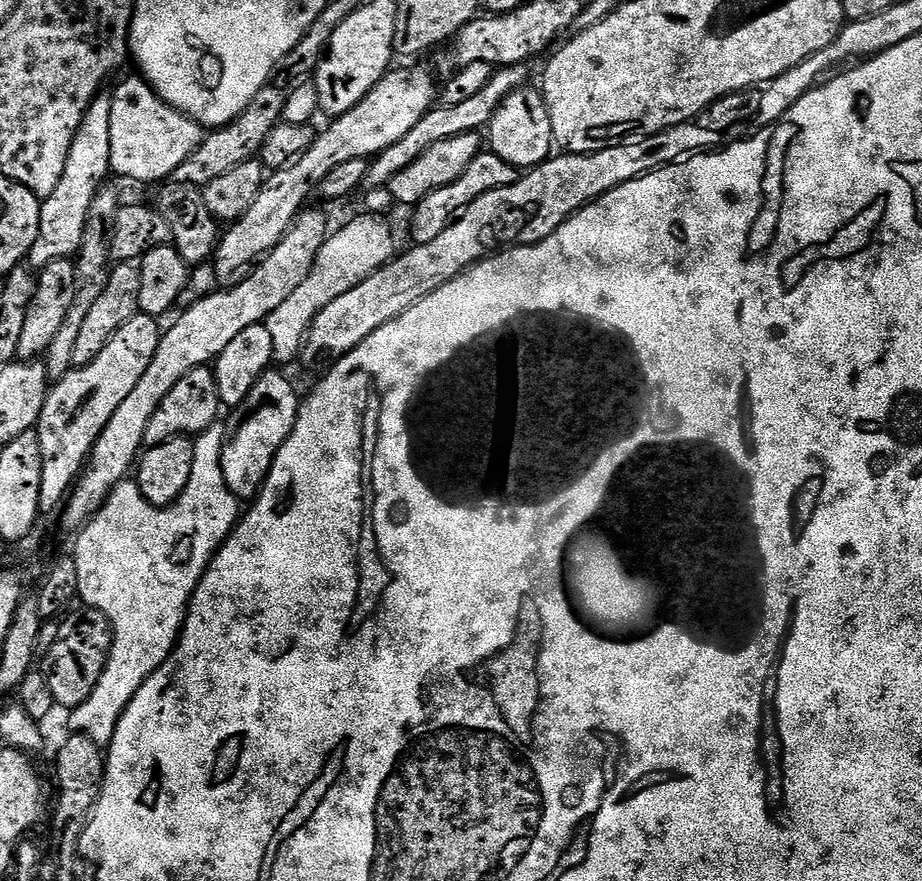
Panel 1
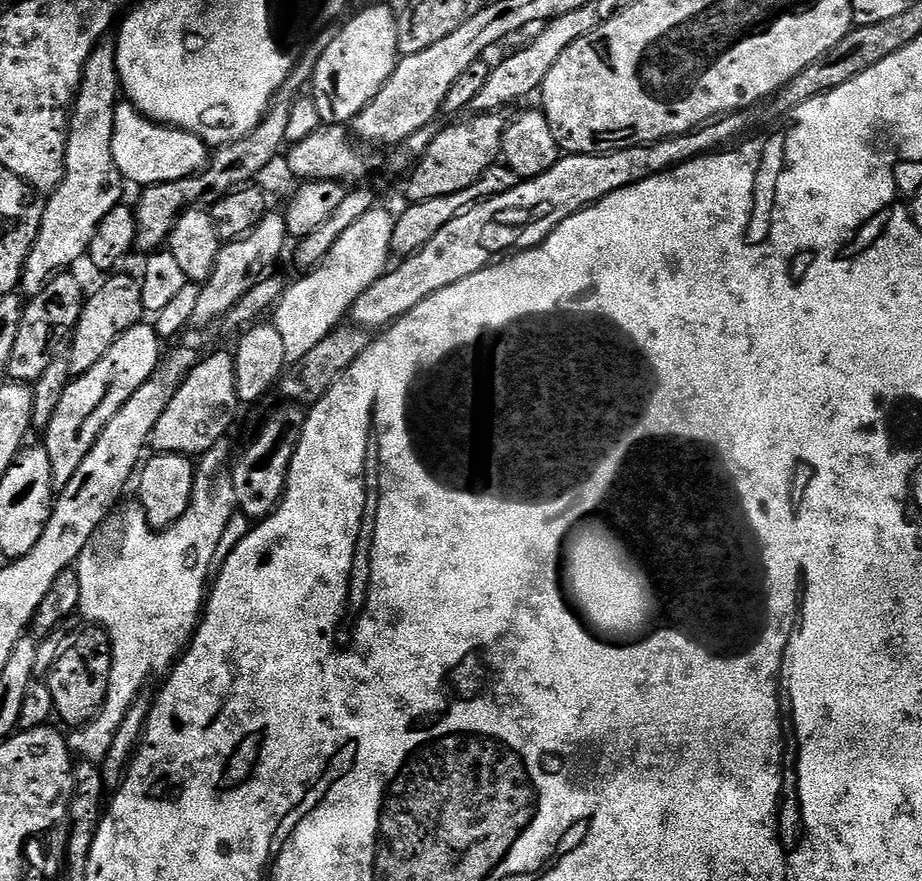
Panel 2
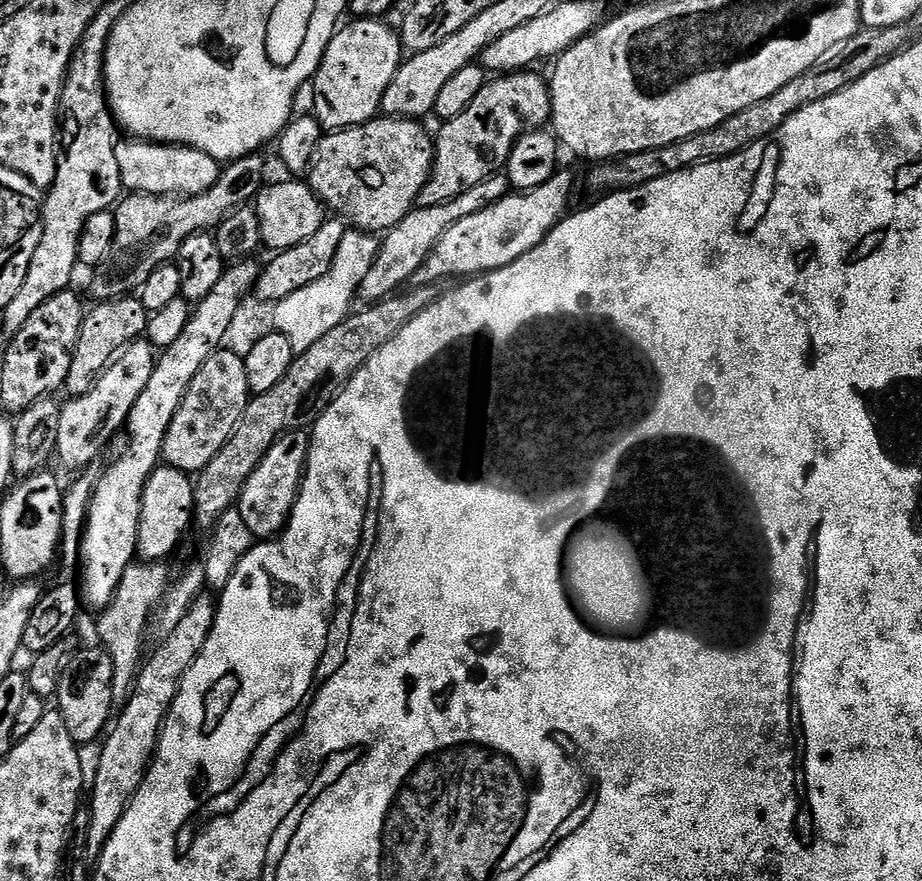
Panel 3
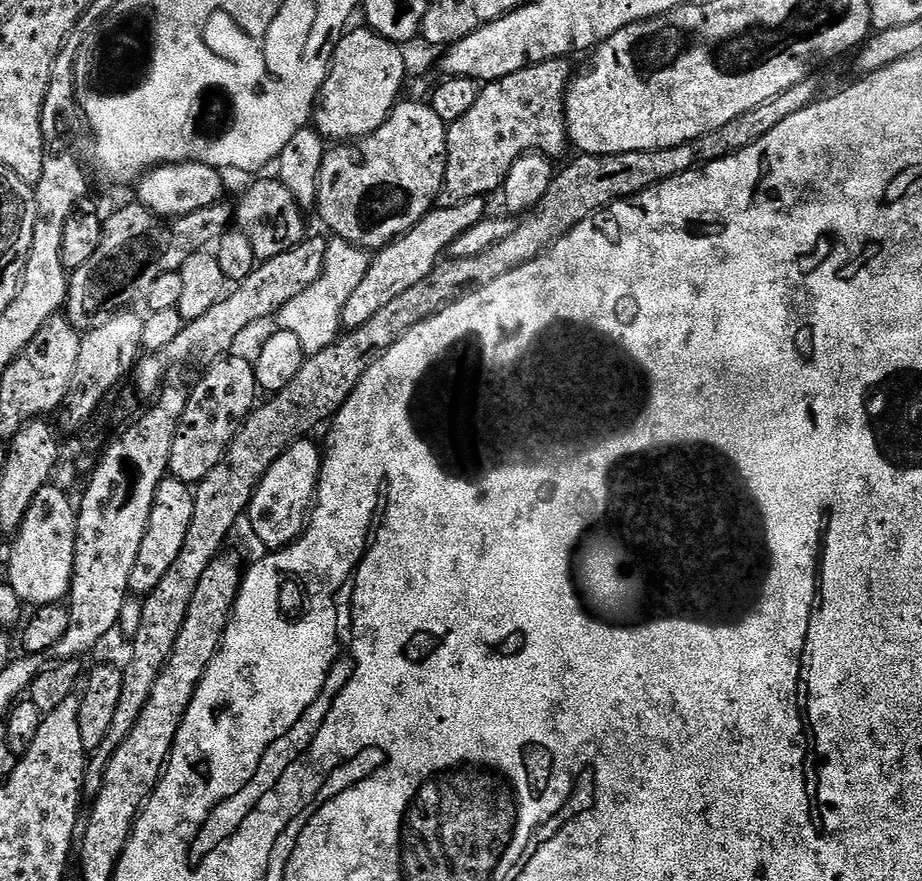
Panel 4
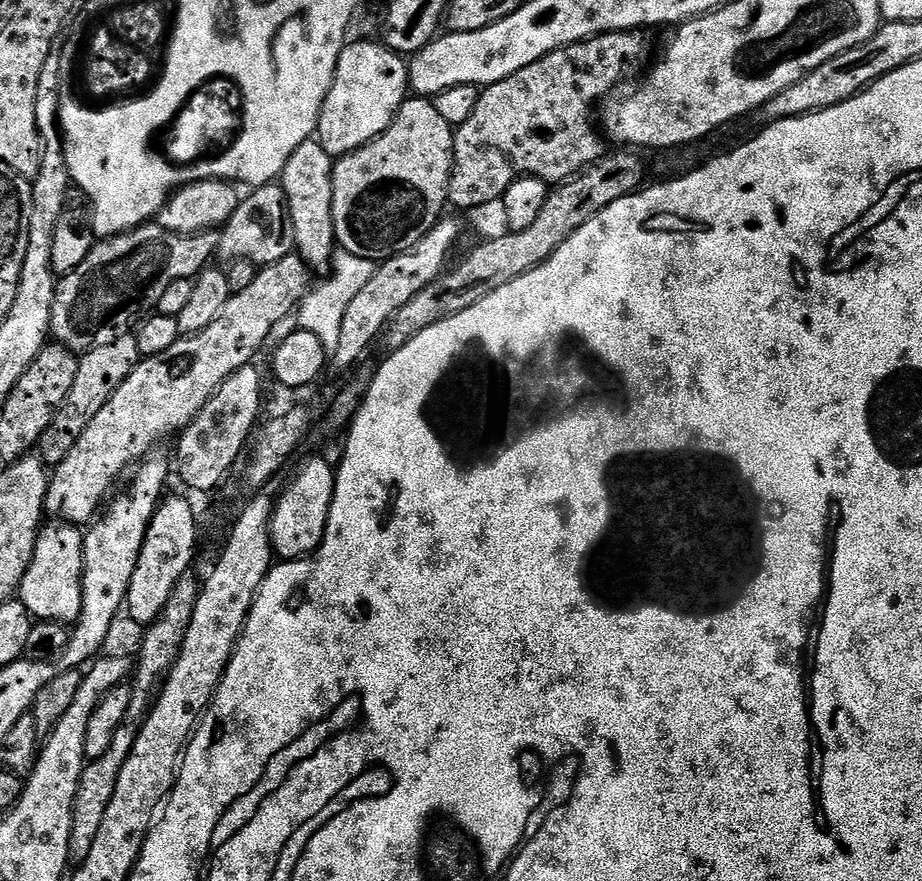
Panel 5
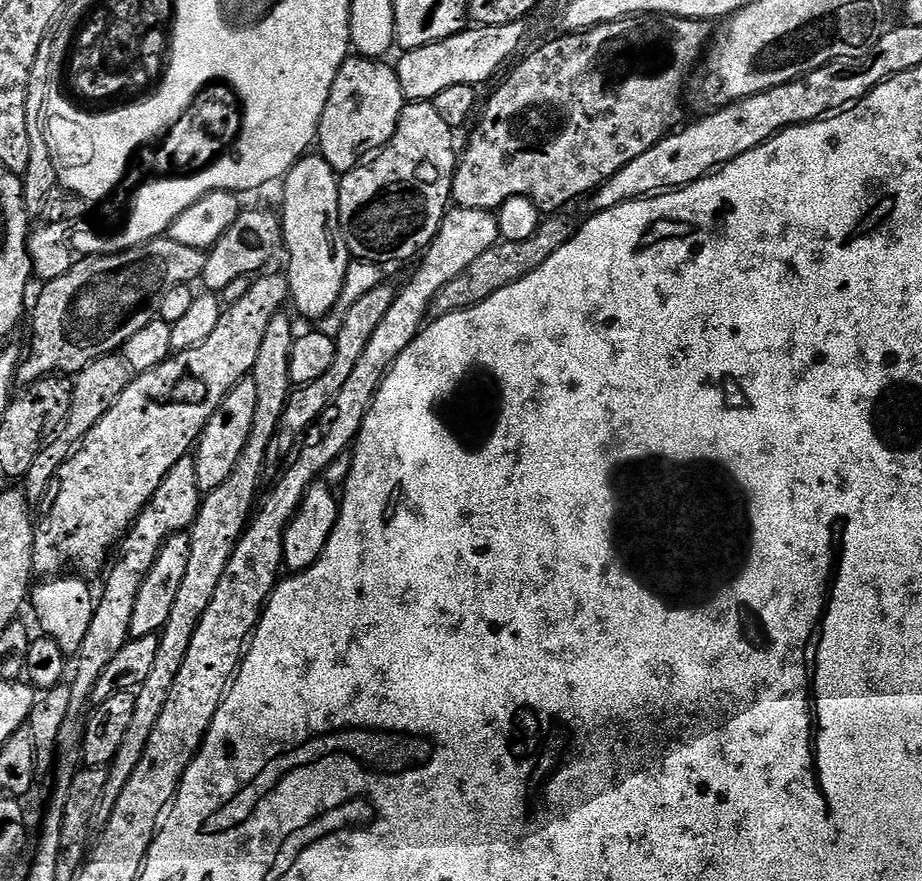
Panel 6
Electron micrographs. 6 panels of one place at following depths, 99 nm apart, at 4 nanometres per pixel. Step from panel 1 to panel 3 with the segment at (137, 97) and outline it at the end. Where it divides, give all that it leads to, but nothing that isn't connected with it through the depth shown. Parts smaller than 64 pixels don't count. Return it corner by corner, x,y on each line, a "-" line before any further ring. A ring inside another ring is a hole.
135,138
121,139
116,146
116,157
121,185
132,194
197,196
210,190
210,186
218,182
222,171
221,161
210,158
210,154
179,144
157,144

